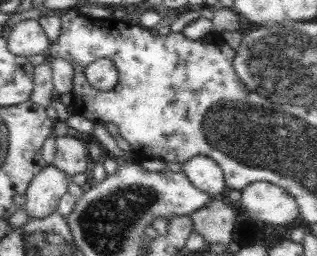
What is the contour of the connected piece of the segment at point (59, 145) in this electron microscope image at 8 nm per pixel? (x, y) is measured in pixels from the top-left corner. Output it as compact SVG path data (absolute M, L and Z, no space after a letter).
M68 133L55 140L56 153L53 165L69 175L86 173L87 146L86 138L78 134Z

